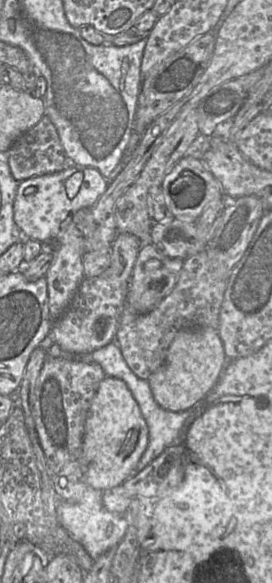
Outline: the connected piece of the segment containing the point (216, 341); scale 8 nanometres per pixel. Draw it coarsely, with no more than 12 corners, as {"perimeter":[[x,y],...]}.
{"perimeter":[[180,330],[147,379],[156,403],[192,408],[227,360],[218,330]]}

